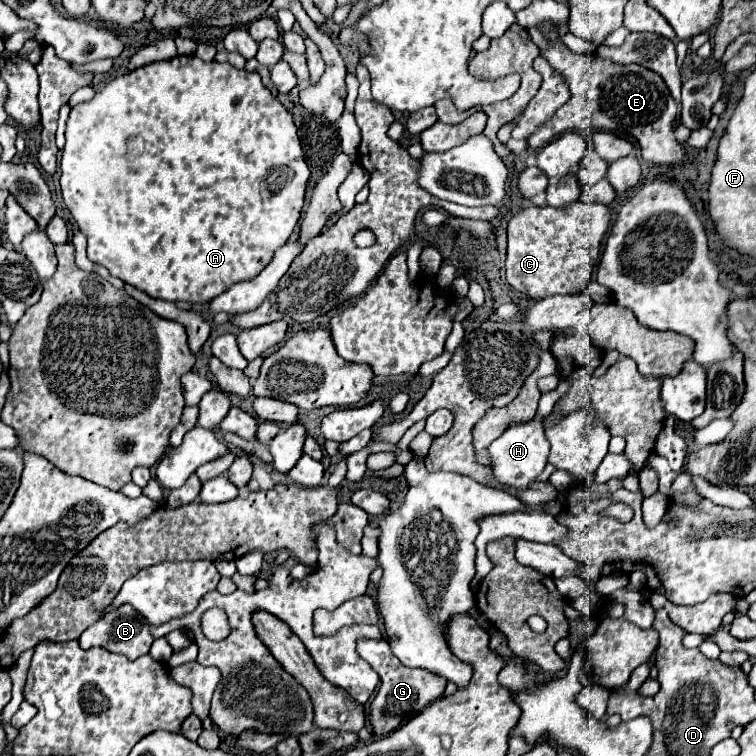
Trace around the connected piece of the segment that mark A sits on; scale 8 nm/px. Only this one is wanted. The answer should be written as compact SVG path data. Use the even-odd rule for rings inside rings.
M196 55L174 57L170 61L156 61L146 67L134 69L122 77L106 83L92 101L72 107L68 127L66 127L66 147L60 159L60 187L62 199L76 219L80 231L88 239L88 259L104 265L114 277L124 283L144 291L154 299L164 301L190 301L208 303L234 283L254 279L272 259L274 251L282 247L298 219L304 205L306 183L310 179L310 169L304 161L304 151L296 133L296 125L286 107L264 87L258 73L240 71L228 63L202 61Z

